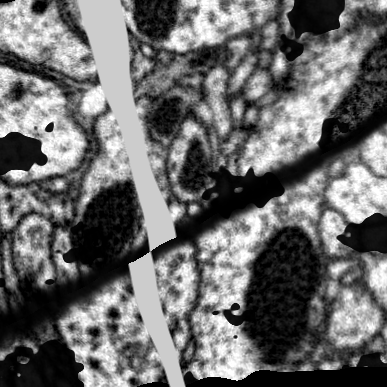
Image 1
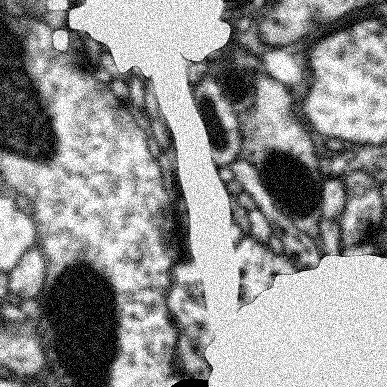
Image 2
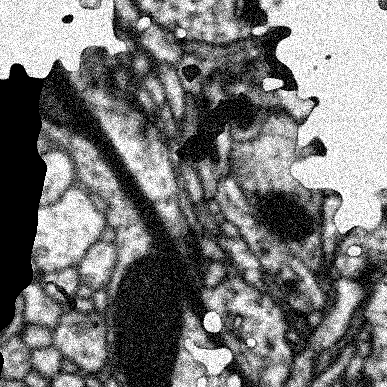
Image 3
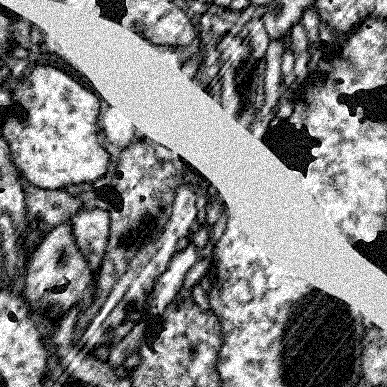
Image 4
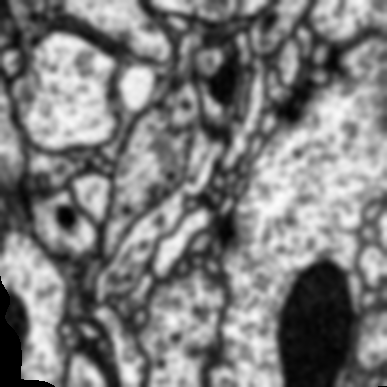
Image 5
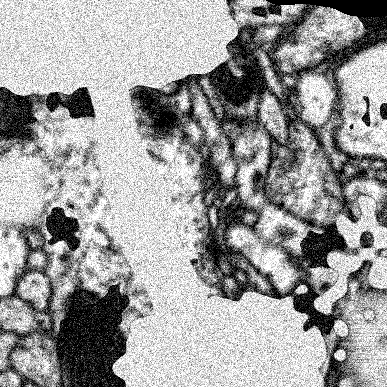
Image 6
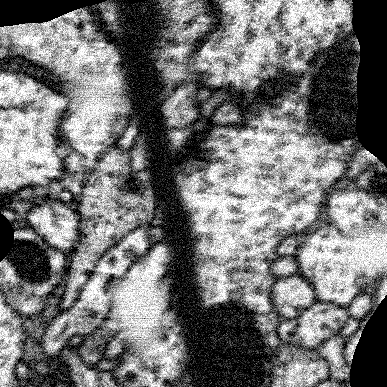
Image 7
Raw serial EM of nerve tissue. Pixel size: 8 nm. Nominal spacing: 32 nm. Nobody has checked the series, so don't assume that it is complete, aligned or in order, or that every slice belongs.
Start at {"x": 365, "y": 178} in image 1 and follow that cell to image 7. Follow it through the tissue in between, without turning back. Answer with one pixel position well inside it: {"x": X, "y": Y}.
{"x": 345, "y": 268}

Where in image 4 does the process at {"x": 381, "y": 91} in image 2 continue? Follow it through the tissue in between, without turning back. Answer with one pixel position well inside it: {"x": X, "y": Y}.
{"x": 55, "y": 140}

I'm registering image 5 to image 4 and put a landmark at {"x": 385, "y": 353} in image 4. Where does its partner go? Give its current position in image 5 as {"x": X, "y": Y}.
{"x": 379, "y": 339}

